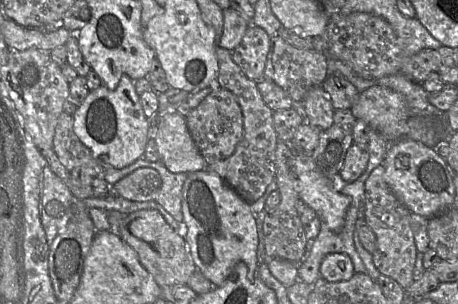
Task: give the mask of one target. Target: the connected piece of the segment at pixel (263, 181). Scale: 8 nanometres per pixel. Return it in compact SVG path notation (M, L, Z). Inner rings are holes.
M216 46L218 86L229 90L237 99L243 115L243 136L229 157L207 165L206 170L218 174L244 201L249 204L259 199L274 181L274 152L278 141L273 125L273 111L265 104L257 82L249 79L232 59L231 51Z

